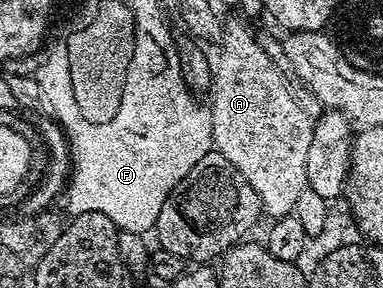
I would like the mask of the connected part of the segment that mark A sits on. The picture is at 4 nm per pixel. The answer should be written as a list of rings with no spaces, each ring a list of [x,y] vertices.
[[[242,18],[239,19],[226,20],[222,24],[219,41],[219,45],[222,45],[221,55],[211,81],[212,90],[215,91],[213,107],[209,109],[211,141],[216,152],[231,162],[241,177],[254,187],[264,214],[280,219],[294,210],[301,191],[308,186],[306,165],[313,119],[293,95],[285,79],[286,74],[267,58],[267,53],[258,45],[256,34],[250,31]]]

